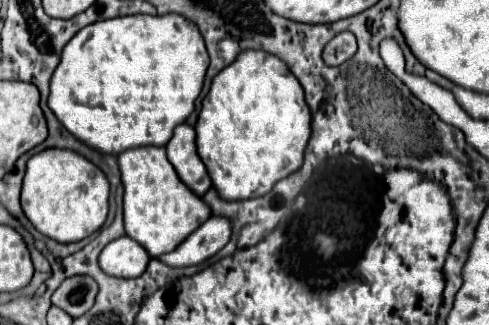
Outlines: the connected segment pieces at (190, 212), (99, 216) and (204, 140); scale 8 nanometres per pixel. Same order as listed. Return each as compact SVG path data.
M164 146L130 148L118 156L124 182L124 228L130 238L140 242L152 258L172 252L202 222L210 218L208 204L196 196L176 174L166 158Z
M46 148L28 160L22 184L22 208L44 236L62 244L94 234L108 216L110 182L106 174L82 154L66 148Z
M242 50L236 60L216 76L210 92L202 100L202 110L196 122L198 154L208 168L214 188L224 200L264 196L278 180L294 174L304 162L304 150L310 134L312 112L308 110L298 78L278 56L264 50Z

